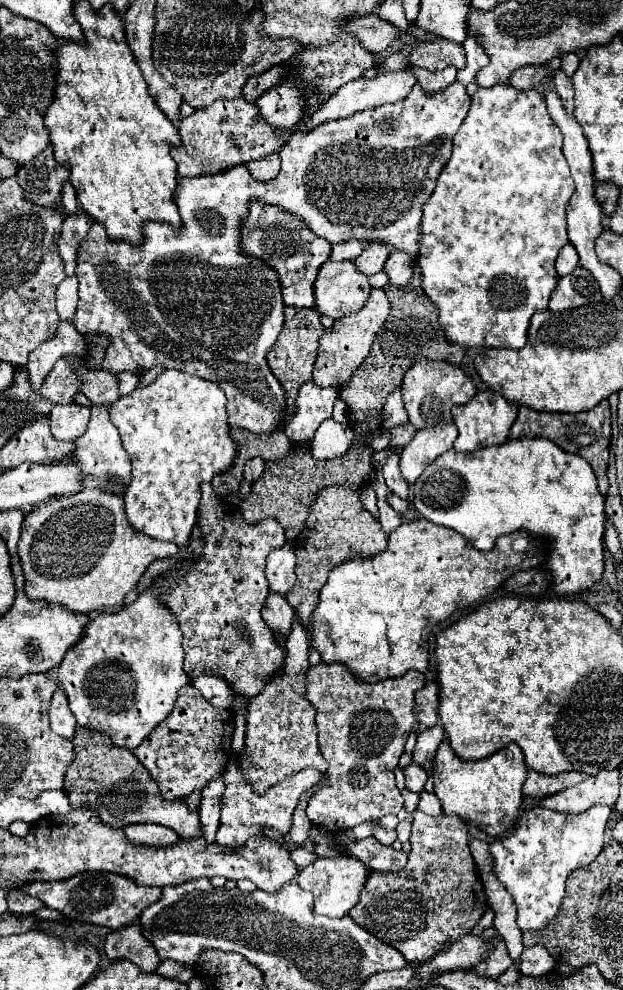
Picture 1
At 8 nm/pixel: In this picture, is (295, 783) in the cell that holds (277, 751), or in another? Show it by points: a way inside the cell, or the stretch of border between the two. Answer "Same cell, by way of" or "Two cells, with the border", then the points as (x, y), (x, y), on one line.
Two cells, with the border (246, 778), (253, 786), (253, 791), (264, 793), (294, 772), (311, 768), (323, 773)

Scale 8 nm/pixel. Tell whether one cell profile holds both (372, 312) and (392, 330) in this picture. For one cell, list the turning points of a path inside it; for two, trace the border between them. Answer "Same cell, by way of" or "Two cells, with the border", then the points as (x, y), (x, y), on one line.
Two cells, with the border (356, 371), (360, 369), (362, 362), (368, 357), (377, 333), (382, 329), (386, 318), (389, 316), (390, 302), (388, 302), (385, 289)

